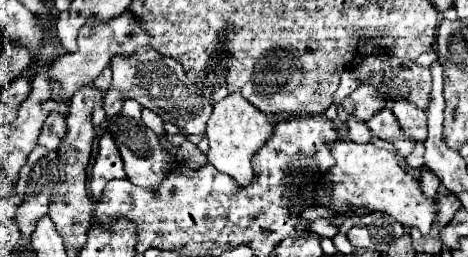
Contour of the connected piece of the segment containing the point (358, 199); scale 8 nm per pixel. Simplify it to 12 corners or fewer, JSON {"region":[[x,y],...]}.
{"region":[[334,142],[318,206],[370,208],[430,234],[436,200],[394,152]]}

